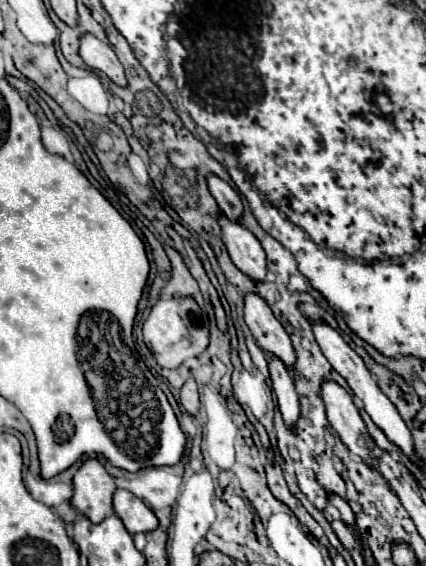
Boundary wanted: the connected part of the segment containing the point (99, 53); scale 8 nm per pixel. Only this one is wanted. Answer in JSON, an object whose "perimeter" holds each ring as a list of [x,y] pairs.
{"perimeter":[[[82,34],[80,36],[80,50],[78,50],[80,58],[84,60],[84,64],[92,70],[100,70],[104,72],[112,82],[126,86],[126,76],[124,76],[124,68],[118,60],[118,56],[114,54],[114,50],[104,44],[102,40],[98,40],[94,34]]]}

